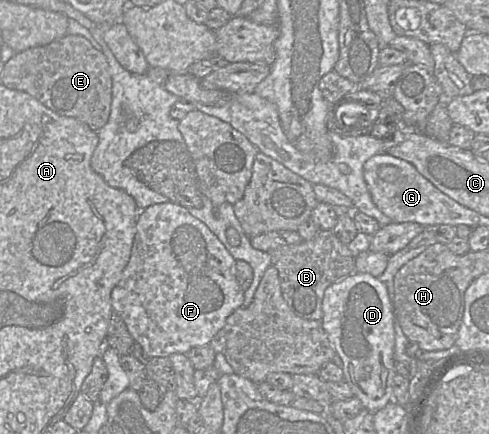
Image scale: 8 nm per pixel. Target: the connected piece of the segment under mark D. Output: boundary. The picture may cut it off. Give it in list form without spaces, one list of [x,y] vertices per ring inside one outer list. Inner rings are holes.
[[[354,273],[327,287],[322,301],[322,327],[340,357],[346,382],[364,409],[375,413],[384,408],[393,393],[396,374],[393,359],[394,308],[387,286],[367,273]]]

